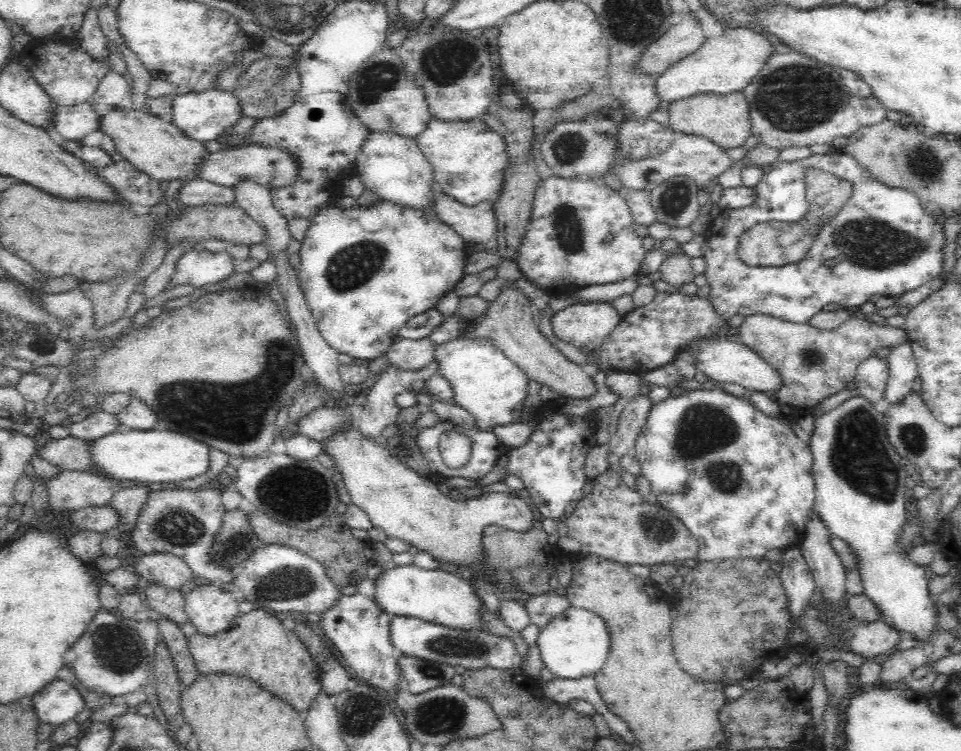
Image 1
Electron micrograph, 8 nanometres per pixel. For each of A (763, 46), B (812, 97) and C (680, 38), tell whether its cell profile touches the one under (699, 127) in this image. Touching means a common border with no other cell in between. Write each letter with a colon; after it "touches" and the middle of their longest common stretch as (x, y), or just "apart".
A: touches (703, 93)
B: touches (748, 111)
C: apart

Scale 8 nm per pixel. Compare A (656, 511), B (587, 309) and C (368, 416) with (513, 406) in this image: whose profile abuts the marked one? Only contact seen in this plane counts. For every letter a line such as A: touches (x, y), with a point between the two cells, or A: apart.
A: apart
B: apart
C: touches (437, 364)

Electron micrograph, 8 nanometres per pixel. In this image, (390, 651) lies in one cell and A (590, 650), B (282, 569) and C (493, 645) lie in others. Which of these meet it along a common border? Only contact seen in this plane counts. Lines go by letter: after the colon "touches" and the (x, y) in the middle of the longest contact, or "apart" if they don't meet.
A: apart
B: touches (332, 603)
C: touches (389, 636)

